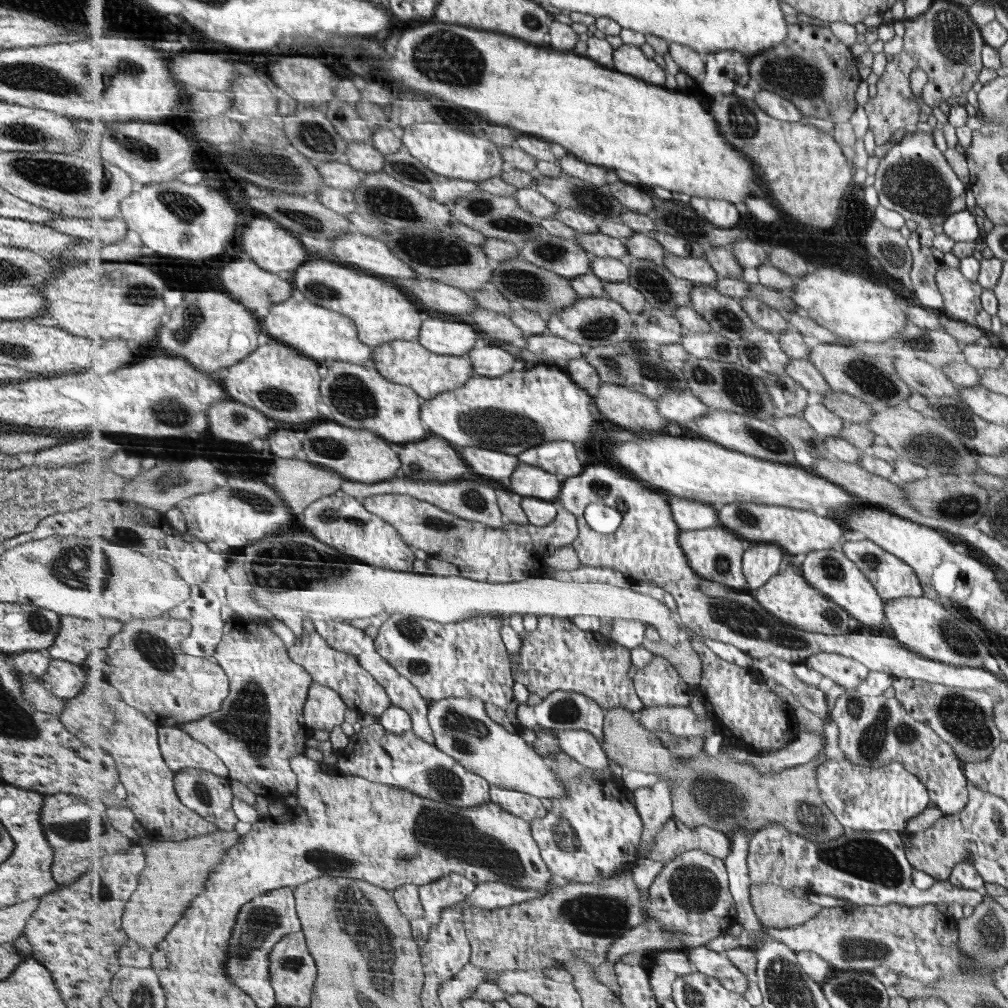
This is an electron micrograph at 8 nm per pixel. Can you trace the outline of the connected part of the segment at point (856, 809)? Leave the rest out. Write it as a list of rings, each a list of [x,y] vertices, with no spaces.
[[[829,760],[818,769],[819,790],[823,801],[833,811],[838,821],[847,830],[883,832],[885,830],[906,831],[906,826],[911,818],[918,817],[931,801],[930,792],[926,784],[916,774],[911,774],[903,766],[902,762],[892,762],[879,768],[869,768],[852,764],[847,760],[844,763],[837,763]]]

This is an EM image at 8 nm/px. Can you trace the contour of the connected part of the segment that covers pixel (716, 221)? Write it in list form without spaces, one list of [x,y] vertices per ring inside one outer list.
[[[697,196],[697,198],[692,198],[691,203],[700,216],[709,220],[717,228],[730,229],[736,227],[739,222],[739,210],[735,204],[727,200],[711,200],[711,198]]]

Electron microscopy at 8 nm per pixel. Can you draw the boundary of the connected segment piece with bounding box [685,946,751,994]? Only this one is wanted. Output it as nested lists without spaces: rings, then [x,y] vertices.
[[[707,946],[685,948],[689,962],[694,969],[713,978],[718,978],[729,990],[743,994],[747,990],[747,978],[728,957],[726,951],[715,952]]]

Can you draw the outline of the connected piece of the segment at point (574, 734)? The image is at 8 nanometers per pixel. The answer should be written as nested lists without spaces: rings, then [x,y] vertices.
[[[589,730],[556,732],[562,752],[591,770],[605,770],[611,766],[602,744]]]

